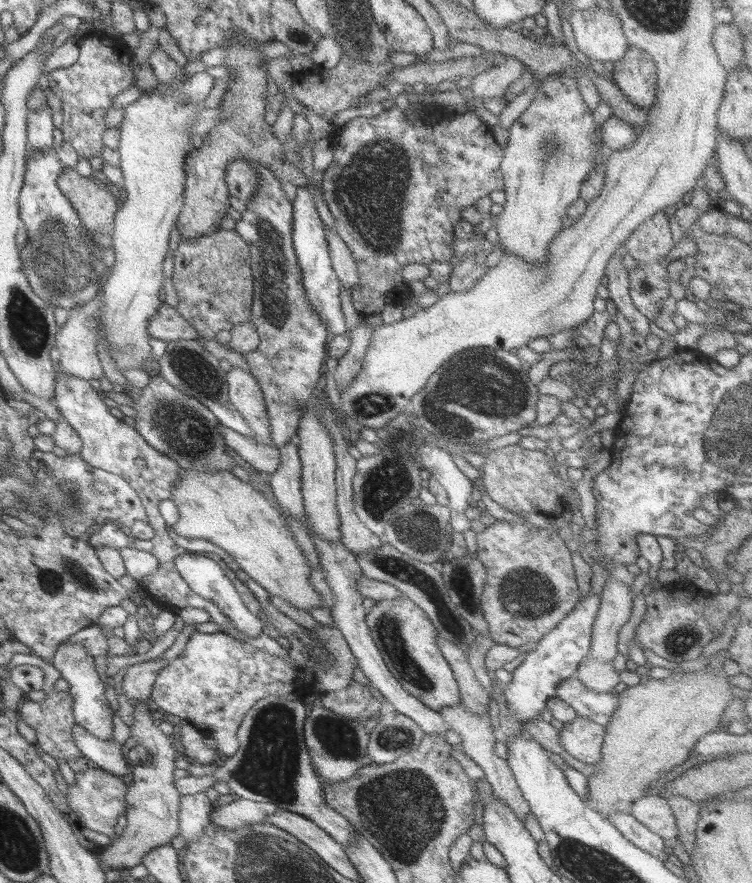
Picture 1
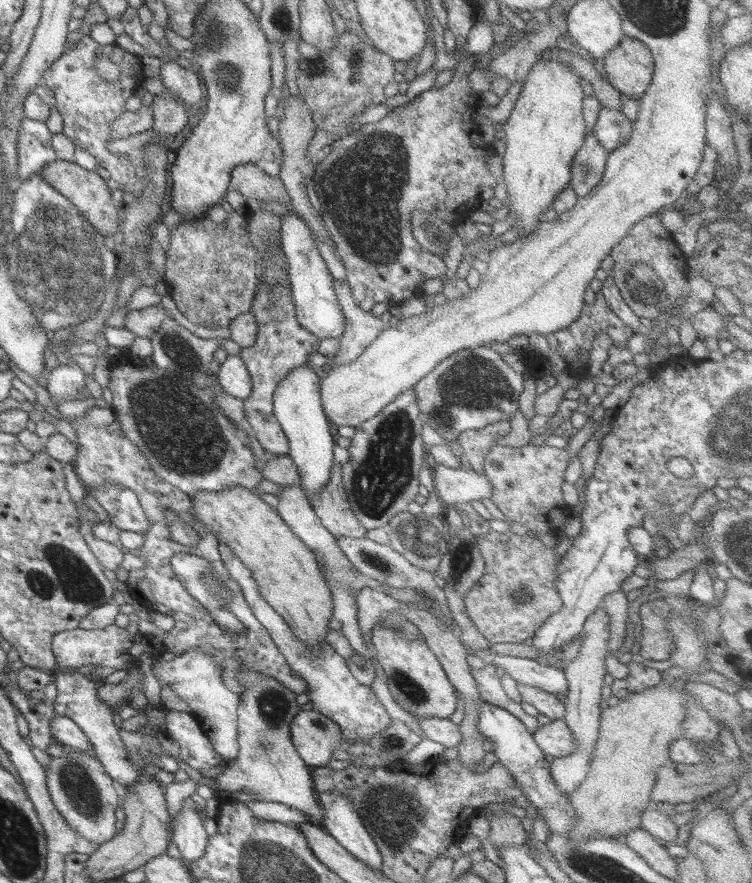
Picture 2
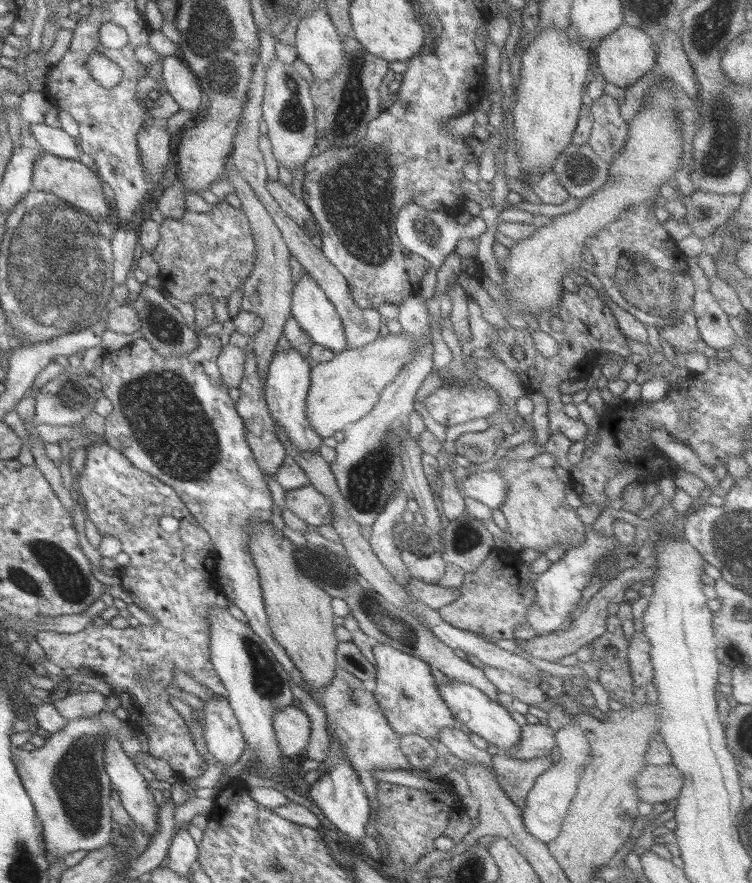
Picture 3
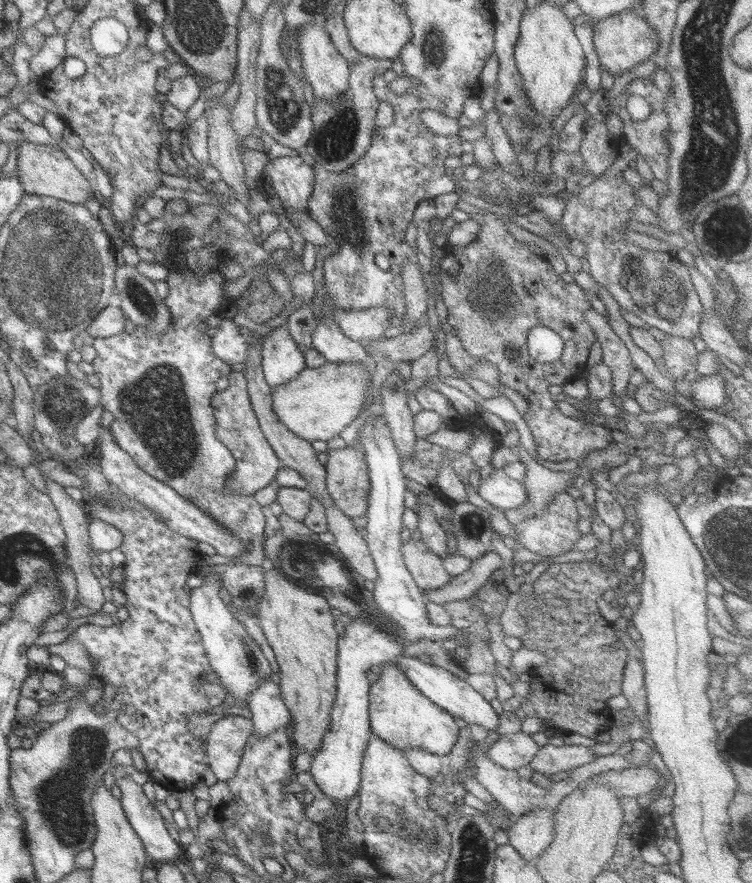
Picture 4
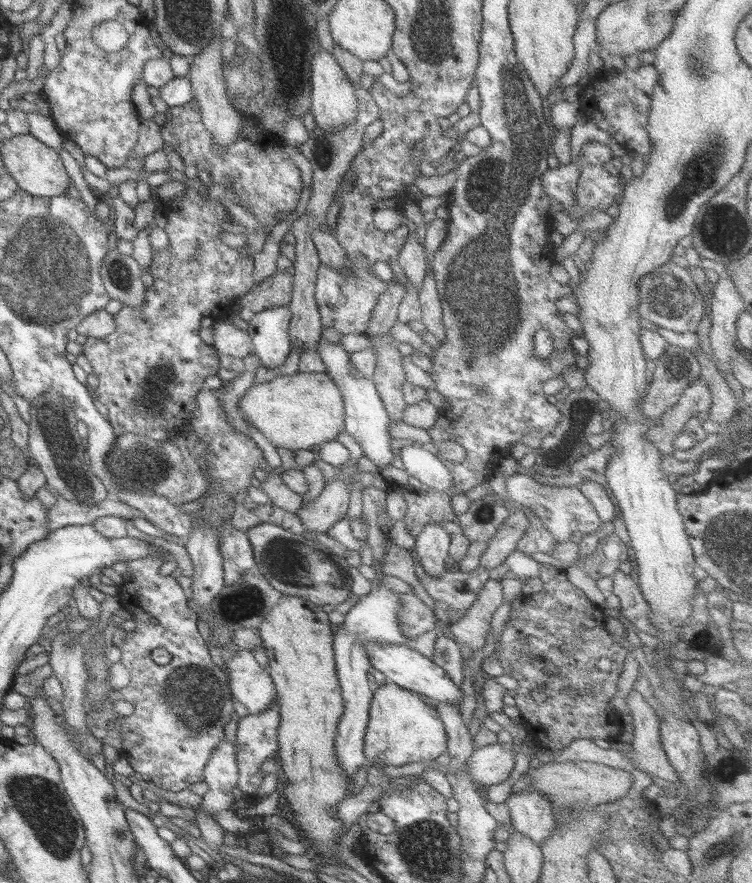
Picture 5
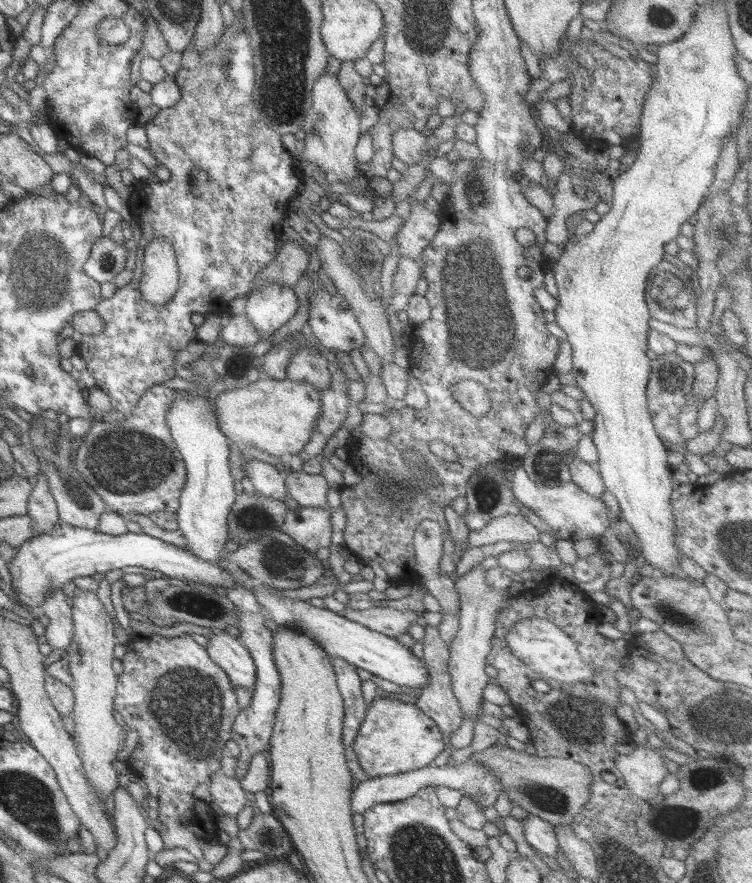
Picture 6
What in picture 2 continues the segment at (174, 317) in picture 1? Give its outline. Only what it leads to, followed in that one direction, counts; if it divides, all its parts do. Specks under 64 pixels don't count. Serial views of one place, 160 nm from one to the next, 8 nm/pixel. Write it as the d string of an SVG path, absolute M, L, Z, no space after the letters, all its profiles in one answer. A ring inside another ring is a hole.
M161 304L139 310L132 310L124 318L123 328L139 338L151 338L164 320L171 318Z

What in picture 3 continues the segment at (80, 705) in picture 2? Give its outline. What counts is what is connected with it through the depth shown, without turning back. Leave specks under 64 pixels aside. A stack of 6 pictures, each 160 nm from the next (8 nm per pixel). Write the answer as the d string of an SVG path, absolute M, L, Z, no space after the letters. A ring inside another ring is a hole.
M111 737L106 740L103 753L103 768L105 774L110 780L110 787L115 790L119 796L119 804L123 806L123 810L127 812L131 818L130 826L137 827L145 831L150 840L156 831L156 814L158 807L153 801L151 795L151 788L148 786L147 781L143 779L141 774L135 769L134 761L127 757L127 754L121 749L121 740Z

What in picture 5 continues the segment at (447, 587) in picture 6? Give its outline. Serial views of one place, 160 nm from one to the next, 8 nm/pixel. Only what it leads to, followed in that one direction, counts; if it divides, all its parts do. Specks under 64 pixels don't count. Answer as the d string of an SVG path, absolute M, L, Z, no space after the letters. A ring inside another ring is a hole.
M426 527L415 536L415 554L425 573L438 577L445 571L445 558L448 556L450 539L438 527Z

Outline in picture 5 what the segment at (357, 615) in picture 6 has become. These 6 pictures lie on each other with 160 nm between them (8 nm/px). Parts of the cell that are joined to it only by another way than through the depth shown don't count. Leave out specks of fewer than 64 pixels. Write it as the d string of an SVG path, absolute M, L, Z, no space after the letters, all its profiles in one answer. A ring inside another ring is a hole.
M413 593L396 594L400 603L396 620L404 637L407 640L415 640L415 638L433 630L435 622L435 613L425 606L425 603L420 601Z

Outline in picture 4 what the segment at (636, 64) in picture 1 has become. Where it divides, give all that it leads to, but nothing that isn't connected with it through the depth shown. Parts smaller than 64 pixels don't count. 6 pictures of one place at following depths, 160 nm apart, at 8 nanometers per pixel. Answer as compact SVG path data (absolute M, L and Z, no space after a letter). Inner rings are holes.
M630 9L598 20L591 25L592 44L598 64L603 66L607 72L611 72L613 77L630 72L636 64L650 59L659 48L659 37L643 17Z

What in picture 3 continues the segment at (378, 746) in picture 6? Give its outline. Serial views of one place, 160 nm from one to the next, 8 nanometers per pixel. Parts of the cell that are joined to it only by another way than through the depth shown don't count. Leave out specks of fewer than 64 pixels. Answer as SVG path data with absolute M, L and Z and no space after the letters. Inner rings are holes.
M377 642L372 643L372 653L375 659L372 695L389 726L398 736L417 735L424 739L436 740L439 731L455 726L451 711L440 697L438 686L426 662Z

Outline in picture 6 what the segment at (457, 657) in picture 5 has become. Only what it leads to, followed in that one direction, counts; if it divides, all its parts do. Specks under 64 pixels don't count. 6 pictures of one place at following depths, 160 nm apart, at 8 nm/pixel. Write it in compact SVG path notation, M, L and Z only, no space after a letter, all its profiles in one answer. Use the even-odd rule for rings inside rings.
M424 626L422 649L423 654L421 656L423 656L423 664L425 664L427 672L427 685L419 690L413 705L427 715L440 732L447 736L461 726L462 712L450 686L448 674L449 649L438 635L436 627Z

